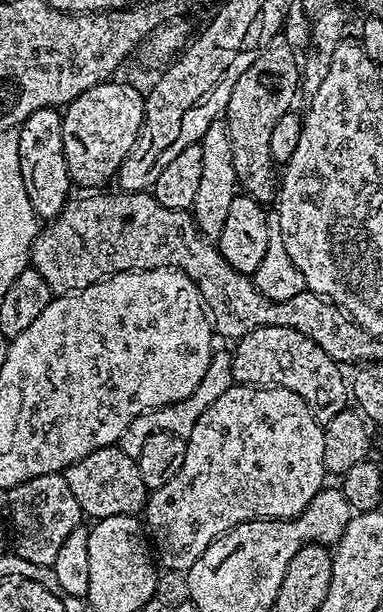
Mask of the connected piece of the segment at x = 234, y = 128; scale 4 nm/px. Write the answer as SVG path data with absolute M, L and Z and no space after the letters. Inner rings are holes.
M277 37L256 56L250 69L238 77L238 85L234 85L234 93L230 93L226 122L234 153L236 181L243 194L262 205L271 204L278 195L278 171L270 153L270 133L274 133L276 121L293 110L292 98L297 98L299 86L298 55L292 52L284 37Z

